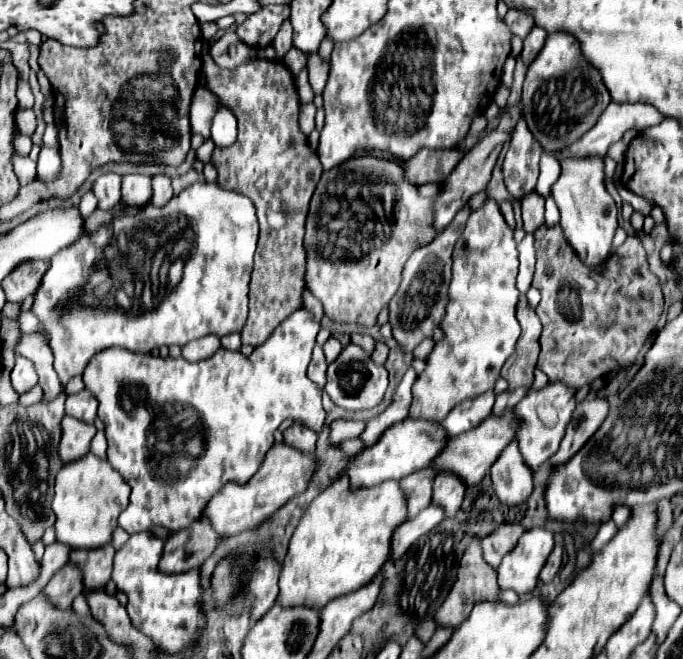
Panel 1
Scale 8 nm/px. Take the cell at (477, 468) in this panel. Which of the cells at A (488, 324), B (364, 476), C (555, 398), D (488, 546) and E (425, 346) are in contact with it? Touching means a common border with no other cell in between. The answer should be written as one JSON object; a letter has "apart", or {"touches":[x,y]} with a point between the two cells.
{"A":"apart","B":{"touches":[439,453]},"C":{"touches":[521,421]},"D":"apart","E":"apart"}

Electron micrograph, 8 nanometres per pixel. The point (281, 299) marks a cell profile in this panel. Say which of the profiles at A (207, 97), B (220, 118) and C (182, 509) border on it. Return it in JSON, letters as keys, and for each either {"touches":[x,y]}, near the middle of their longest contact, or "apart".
{"A":{"touches":[212,92]},"B":{"touches":[236,124]},"C":{"touches":[277,326]}}

